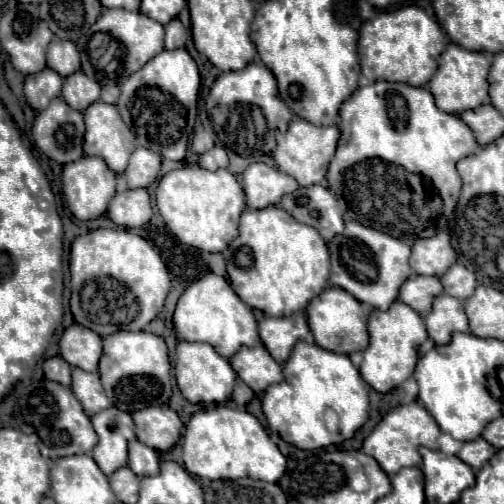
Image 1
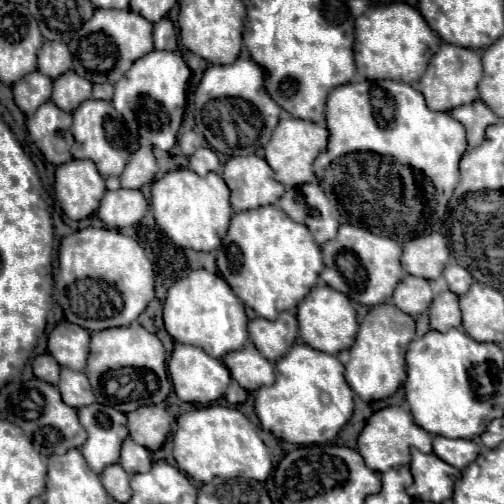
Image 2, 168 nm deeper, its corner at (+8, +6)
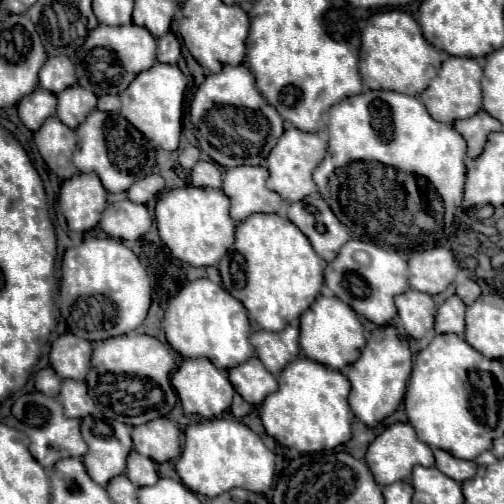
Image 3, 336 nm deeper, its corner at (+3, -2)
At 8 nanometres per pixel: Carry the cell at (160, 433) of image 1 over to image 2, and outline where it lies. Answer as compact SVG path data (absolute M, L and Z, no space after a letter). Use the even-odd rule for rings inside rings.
M142 406L134 412L128 412L128 432L136 444L146 446L148 450L158 450L172 424L172 416L164 406Z

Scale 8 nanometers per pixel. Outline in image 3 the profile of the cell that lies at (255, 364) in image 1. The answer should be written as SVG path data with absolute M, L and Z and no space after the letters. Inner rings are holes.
M251 358L245 364L231 368L227 374L235 390L243 396L243 400L253 406L259 406L267 394L277 390L275 376L269 370L265 370L261 360L257 358Z

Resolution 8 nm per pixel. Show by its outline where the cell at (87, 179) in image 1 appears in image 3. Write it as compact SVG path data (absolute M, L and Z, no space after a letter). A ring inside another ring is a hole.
M77 174L63 182L59 192L59 208L69 230L87 232L97 226L105 210L105 188L93 174Z

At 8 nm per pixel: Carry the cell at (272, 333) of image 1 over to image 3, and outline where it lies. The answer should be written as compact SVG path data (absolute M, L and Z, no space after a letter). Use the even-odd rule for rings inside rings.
M291 324L281 332L257 330L249 340L257 352L257 358L269 372L273 372L273 376L277 376L289 362L299 356L299 328Z

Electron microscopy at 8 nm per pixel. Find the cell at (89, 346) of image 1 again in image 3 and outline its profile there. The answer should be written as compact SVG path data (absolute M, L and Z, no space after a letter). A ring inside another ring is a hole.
M63 334L51 346L51 368L57 372L59 378L85 380L91 350L91 342L81 340L75 334Z

